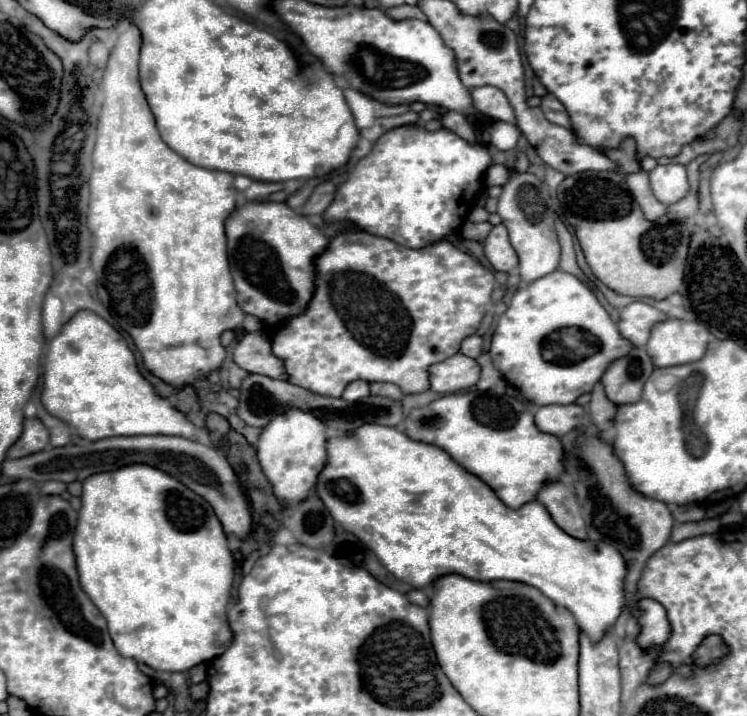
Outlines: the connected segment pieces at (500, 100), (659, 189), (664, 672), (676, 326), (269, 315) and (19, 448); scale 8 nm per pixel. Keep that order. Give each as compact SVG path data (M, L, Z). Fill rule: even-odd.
M474 87L470 89L470 97L474 103L474 109L490 119L500 119L506 123L514 123L514 111L506 99L506 95L502 95L502 91L498 91L496 87Z
M658 165L650 173L650 187L652 187L654 197L664 205L672 205L684 199L690 193L686 167L684 165Z
M658 663L658 665L654 667L654 671L650 673L650 683L662 683L662 681L666 681L666 679L670 677L670 673L672 673L670 665Z
M668 319L654 325L646 343L654 367L686 365L702 359L710 343L710 331L696 321Z
M248 201L226 219L226 237L238 305L244 313L274 325L306 309L314 293L314 257L328 247L328 237L308 217L286 203Z
M26 419L24 421L24 431L20 435L20 439L8 449L8 457L10 459L20 459L26 455L32 455L34 451L42 451L48 447L50 441L50 433L48 429L42 425L40 419Z

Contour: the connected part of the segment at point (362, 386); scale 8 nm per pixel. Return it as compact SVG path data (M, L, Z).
M352 381L346 389L344 389L344 393L342 393L342 399L346 399L346 401L358 401L358 399L362 399L362 397L366 397L370 393L370 389L368 389L368 383L366 381Z

